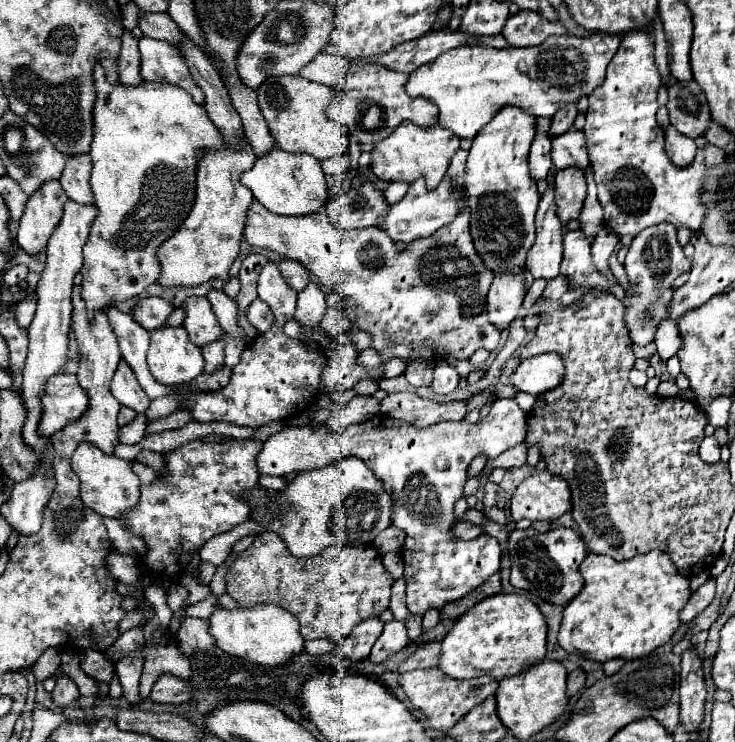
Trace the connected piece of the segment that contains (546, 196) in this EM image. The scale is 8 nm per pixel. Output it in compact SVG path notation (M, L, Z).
M547 182L535 216L535 242L527 252L527 268L535 278L555 278L560 274L562 259L562 225L555 210L555 186Z

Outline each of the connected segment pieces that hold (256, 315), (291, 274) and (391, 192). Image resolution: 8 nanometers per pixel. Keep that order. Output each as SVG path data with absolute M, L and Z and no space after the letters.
M255 298L255 300L249 304L245 316L247 316L249 324L251 324L257 332L261 332L261 334L267 332L267 330L273 326L273 312L271 312L271 308L269 308L263 300L259 300L259 298Z
M283 258L283 260L277 262L277 266L279 266L285 282L287 282L291 288L295 288L297 292L303 290L303 288L309 284L311 272L309 272L305 266L299 266L299 262L291 262L291 258Z
M391 182L391 184L387 186L387 190L383 192L383 194L385 194L385 200L387 200L389 204L399 202L399 200L407 194L407 188L409 188L407 182Z

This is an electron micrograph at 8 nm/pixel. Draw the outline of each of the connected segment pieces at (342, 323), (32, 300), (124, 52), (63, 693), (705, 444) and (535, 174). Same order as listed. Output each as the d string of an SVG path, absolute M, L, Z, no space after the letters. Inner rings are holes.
M327 308L327 312L325 312L323 320L319 322L319 326L325 330L327 336L333 338L333 336L343 334L345 330L349 330L349 328L351 328L351 322L349 322L339 310L335 310L335 308Z
M31 292L29 296L25 296L25 300L17 304L15 316L17 316L17 324L21 328L27 328L31 324L33 314L35 314L35 304L37 304L37 294L35 292Z
M123 30L117 70L119 70L119 82L123 82L123 84L141 84L143 82L143 78L139 74L137 38L129 30Z
M55 672L53 674L53 678L55 678L55 690L53 690L53 700L55 700L55 704L59 704L59 706L67 706L69 702L73 702L73 700L77 700L79 698L79 688L77 688L77 684L65 674L65 672Z
M713 436L705 438L701 442L701 448L699 448L699 454L701 454L701 460L707 462L707 464L713 464L713 462L719 462L719 444Z
M537 134L533 144L531 144L531 152L529 152L529 170L531 170L531 178L535 182L545 180L551 168L551 142L547 134Z

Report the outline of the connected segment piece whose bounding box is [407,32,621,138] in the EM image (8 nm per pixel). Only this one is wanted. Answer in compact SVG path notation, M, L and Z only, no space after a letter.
M593 34L581 40L583 48L575 50L575 36L549 36L545 42L531 48L489 48L489 46L459 46L441 54L435 62L419 66L407 80L407 94L425 96L439 106L439 126L449 128L459 138L475 138L475 134L491 121L491 118L506 105L519 106L536 118L552 118L553 114L569 102L577 102L579 96L591 94L605 78L605 68L619 48L621 38L613 34Z

